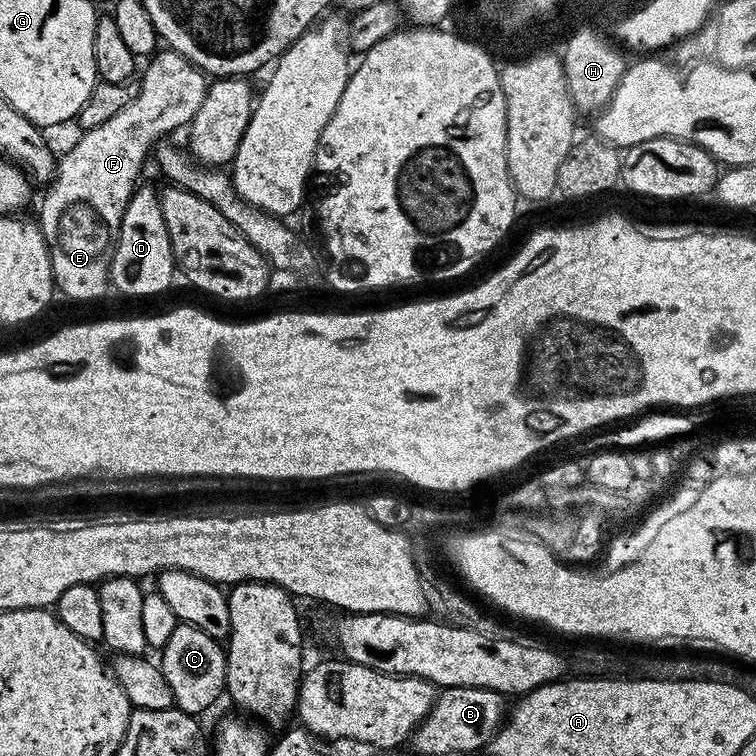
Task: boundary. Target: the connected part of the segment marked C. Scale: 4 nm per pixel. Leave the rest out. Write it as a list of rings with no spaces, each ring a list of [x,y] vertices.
[[[177,623],[174,634],[170,634],[170,642],[159,649],[158,663],[166,682],[170,686],[170,694],[175,707],[199,717],[219,696],[223,697],[228,682],[228,658],[221,641],[210,634],[198,630],[189,624]]]

